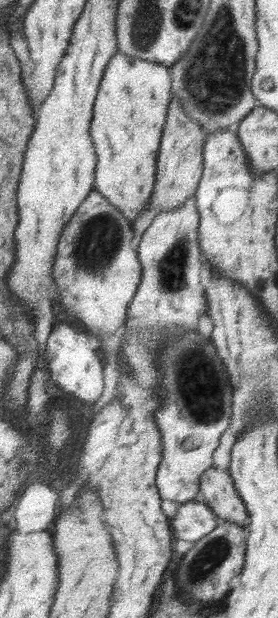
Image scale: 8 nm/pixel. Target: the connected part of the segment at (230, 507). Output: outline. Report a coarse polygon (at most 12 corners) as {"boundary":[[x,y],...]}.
{"boundary":[[229,470],[203,472],[199,499],[219,521],[245,525],[248,511]]}

